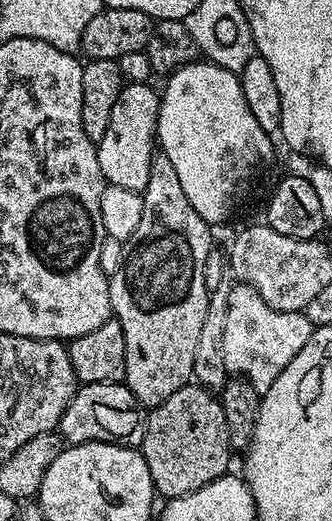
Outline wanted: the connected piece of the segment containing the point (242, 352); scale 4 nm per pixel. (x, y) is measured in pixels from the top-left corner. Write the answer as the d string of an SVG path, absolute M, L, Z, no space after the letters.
M246 283L232 284L224 329L224 359L228 374L247 381L260 395L293 363L297 351L309 343L313 326L306 312L277 311Z

